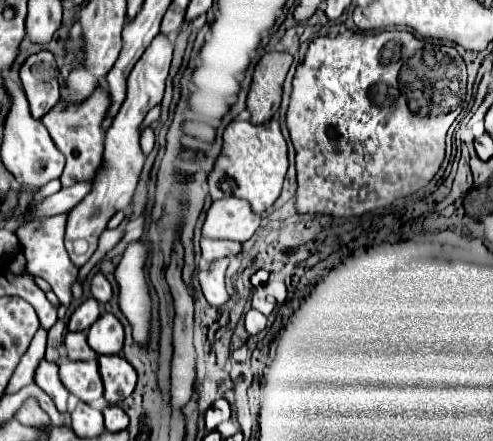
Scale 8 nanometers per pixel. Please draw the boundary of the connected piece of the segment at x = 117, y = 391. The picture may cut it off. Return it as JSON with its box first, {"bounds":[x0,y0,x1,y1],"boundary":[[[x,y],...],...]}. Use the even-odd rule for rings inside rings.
{"bounds":[100,366,136,404],"boundary":[[[100,366],[100,376],[108,404],[120,404],[134,392],[136,370],[132,366]]]}

